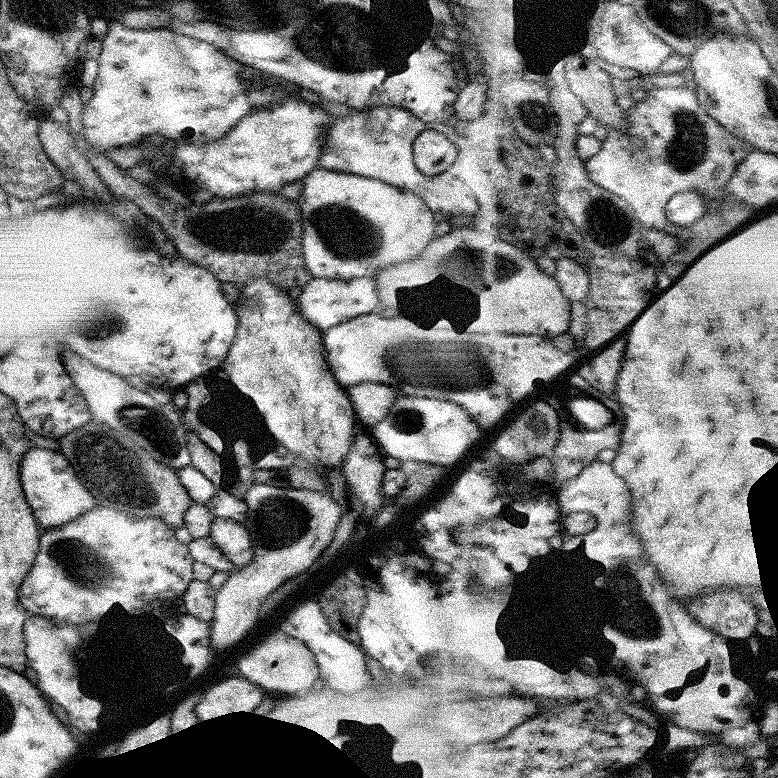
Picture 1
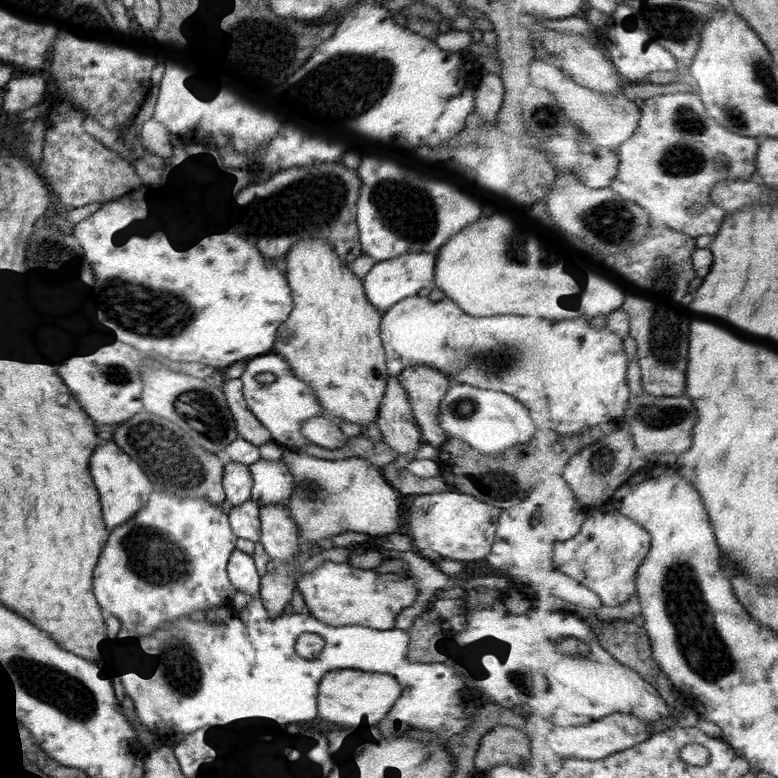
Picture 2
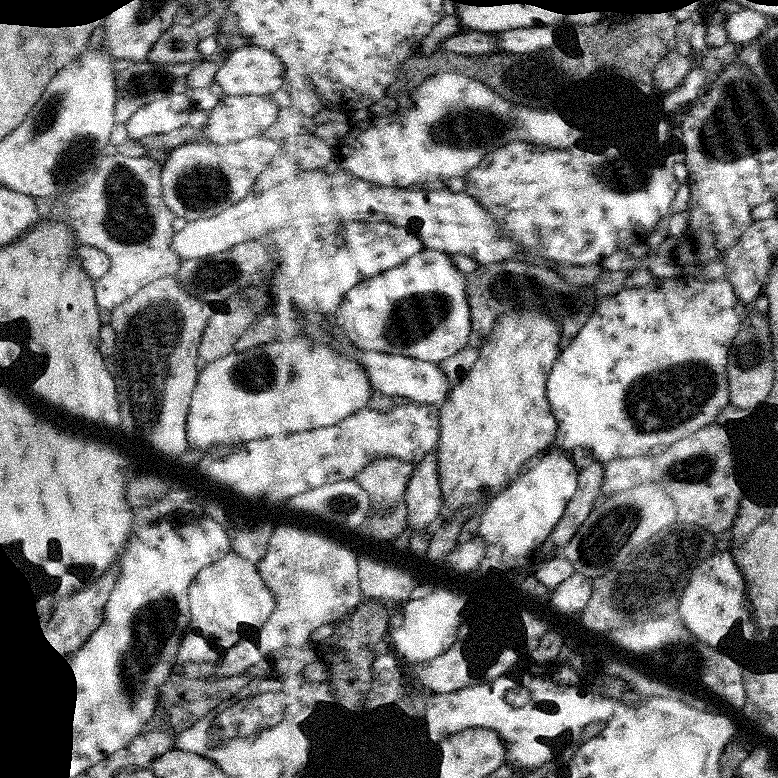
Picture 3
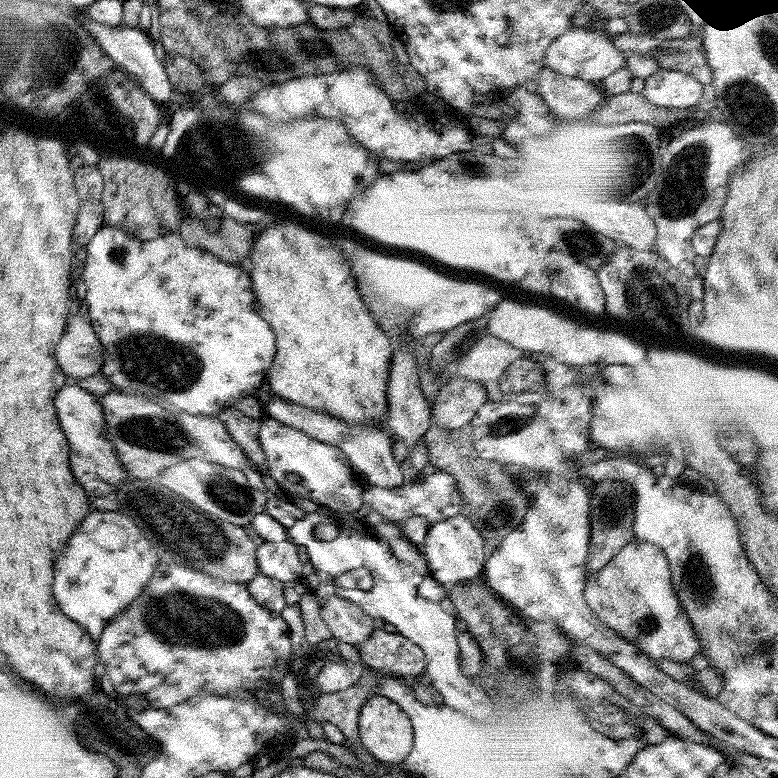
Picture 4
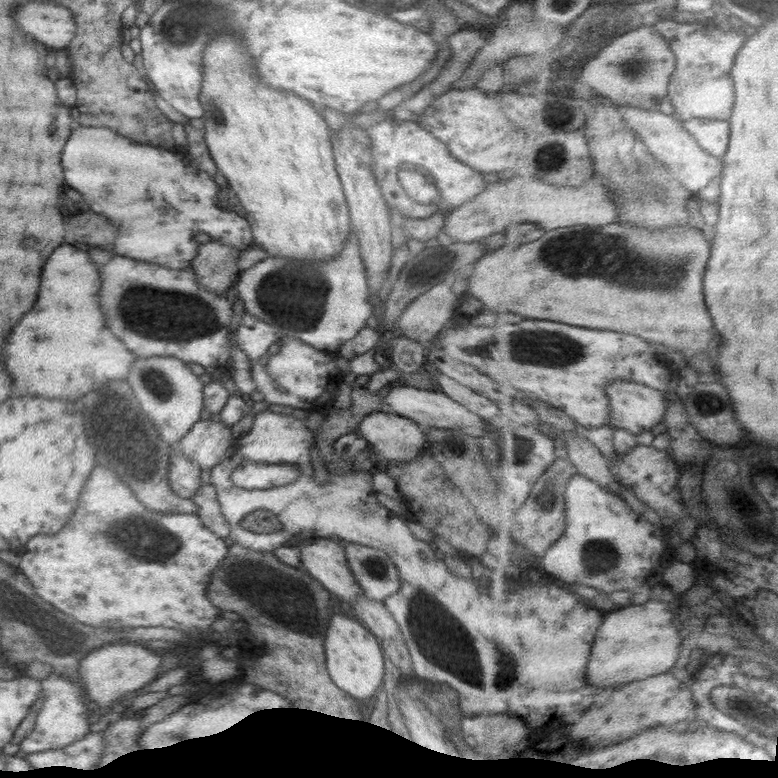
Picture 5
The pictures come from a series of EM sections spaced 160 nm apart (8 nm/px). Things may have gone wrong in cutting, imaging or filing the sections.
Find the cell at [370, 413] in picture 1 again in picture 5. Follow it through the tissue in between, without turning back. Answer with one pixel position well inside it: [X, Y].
[420, 321]

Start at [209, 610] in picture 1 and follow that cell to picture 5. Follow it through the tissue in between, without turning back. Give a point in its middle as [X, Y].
[183, 478]

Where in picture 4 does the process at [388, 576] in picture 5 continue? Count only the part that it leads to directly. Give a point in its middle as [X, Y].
[392, 654]

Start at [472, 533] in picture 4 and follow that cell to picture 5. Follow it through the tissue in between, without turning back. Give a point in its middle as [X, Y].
[398, 439]

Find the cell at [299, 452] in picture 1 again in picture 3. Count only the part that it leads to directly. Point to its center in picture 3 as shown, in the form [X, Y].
[493, 424]

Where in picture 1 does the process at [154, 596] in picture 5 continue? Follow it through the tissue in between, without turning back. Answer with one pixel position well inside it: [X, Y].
[105, 564]

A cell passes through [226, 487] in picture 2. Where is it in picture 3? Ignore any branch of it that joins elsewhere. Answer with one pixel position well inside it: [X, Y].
[574, 594]

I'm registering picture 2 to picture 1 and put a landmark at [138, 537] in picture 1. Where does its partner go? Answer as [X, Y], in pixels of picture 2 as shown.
[189, 516]

